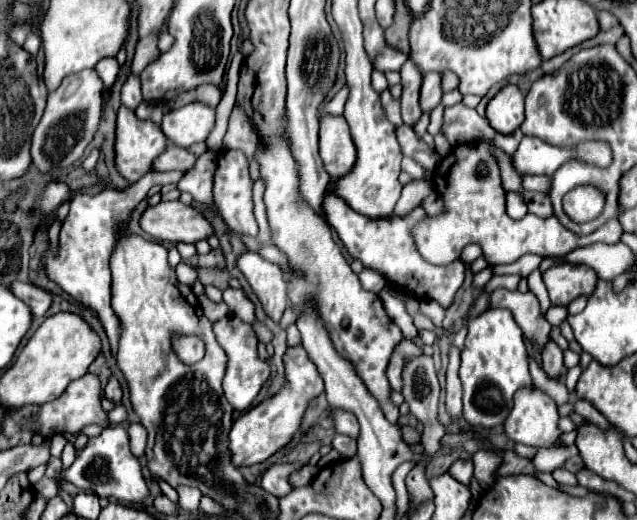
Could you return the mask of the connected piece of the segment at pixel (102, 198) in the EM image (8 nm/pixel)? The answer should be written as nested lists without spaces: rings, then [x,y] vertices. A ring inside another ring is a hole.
[[[147,172],[139,182],[131,184],[127,190],[103,190],[95,196],[77,192],[71,198],[71,210],[61,226],[59,234],[59,256],[53,256],[49,250],[45,254],[45,268],[53,282],[57,282],[69,296],[79,300],[83,306],[97,312],[105,334],[111,342],[111,354],[117,354],[121,324],[117,314],[111,308],[111,270],[109,258],[121,236],[121,226],[127,222],[131,210],[147,196],[149,188],[155,184],[171,184],[179,182],[185,172]]]

